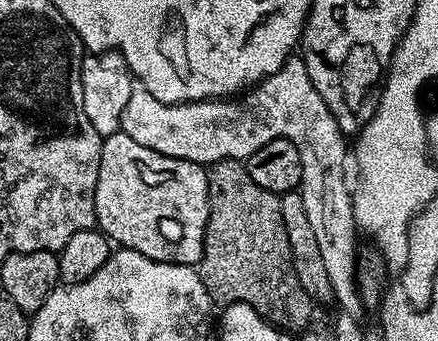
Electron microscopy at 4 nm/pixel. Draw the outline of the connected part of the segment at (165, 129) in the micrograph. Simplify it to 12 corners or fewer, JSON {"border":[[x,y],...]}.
{"border":[[303,58],[239,97],[133,86],[120,130],[166,157],[289,139],[332,296],[361,314],[350,143]]}

